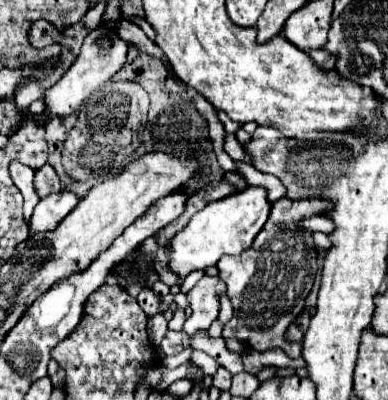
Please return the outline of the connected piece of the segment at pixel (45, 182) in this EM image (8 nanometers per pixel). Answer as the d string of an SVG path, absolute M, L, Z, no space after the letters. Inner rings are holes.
M44 165L42 169L36 171L36 191L40 197L46 197L50 193L58 193L60 191L60 179L54 171L52 165Z

